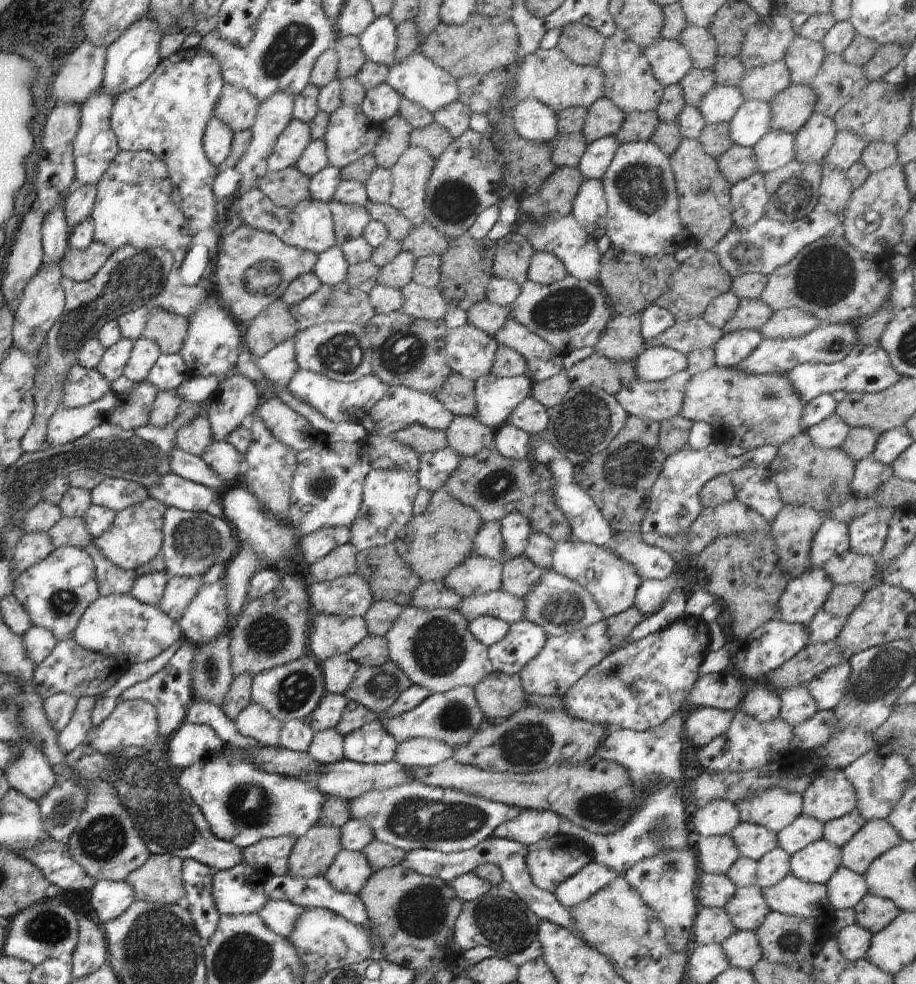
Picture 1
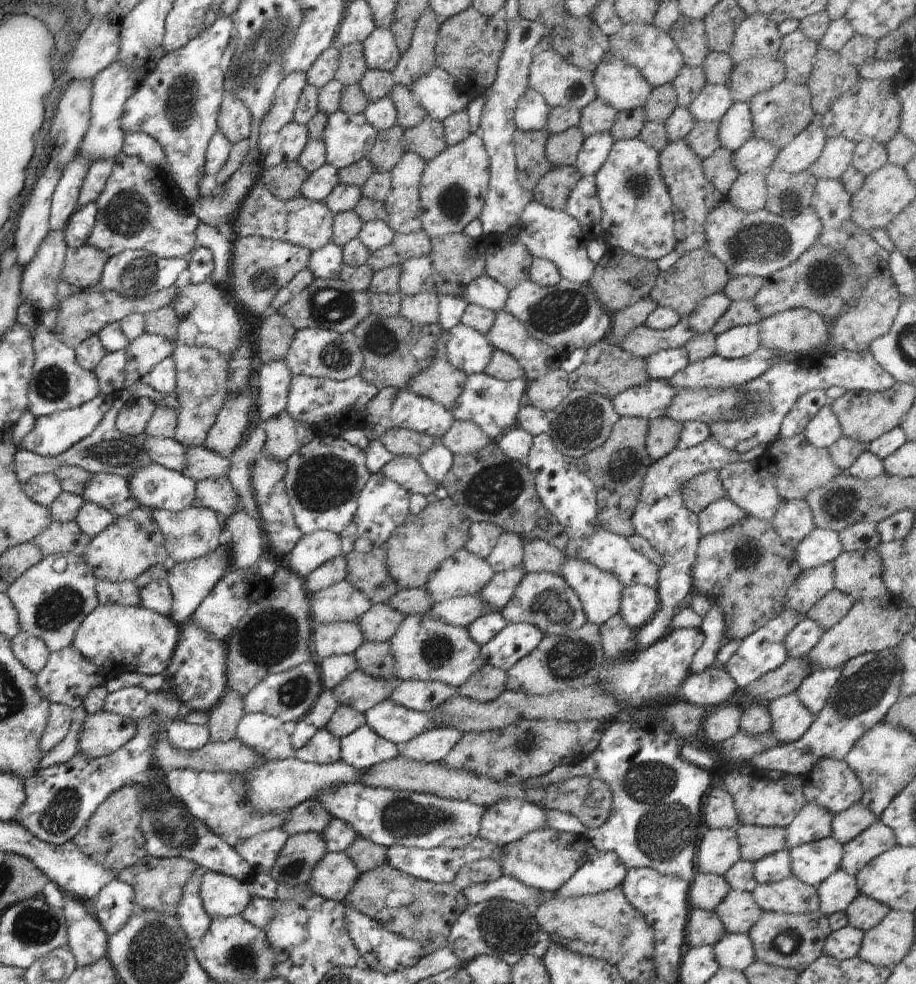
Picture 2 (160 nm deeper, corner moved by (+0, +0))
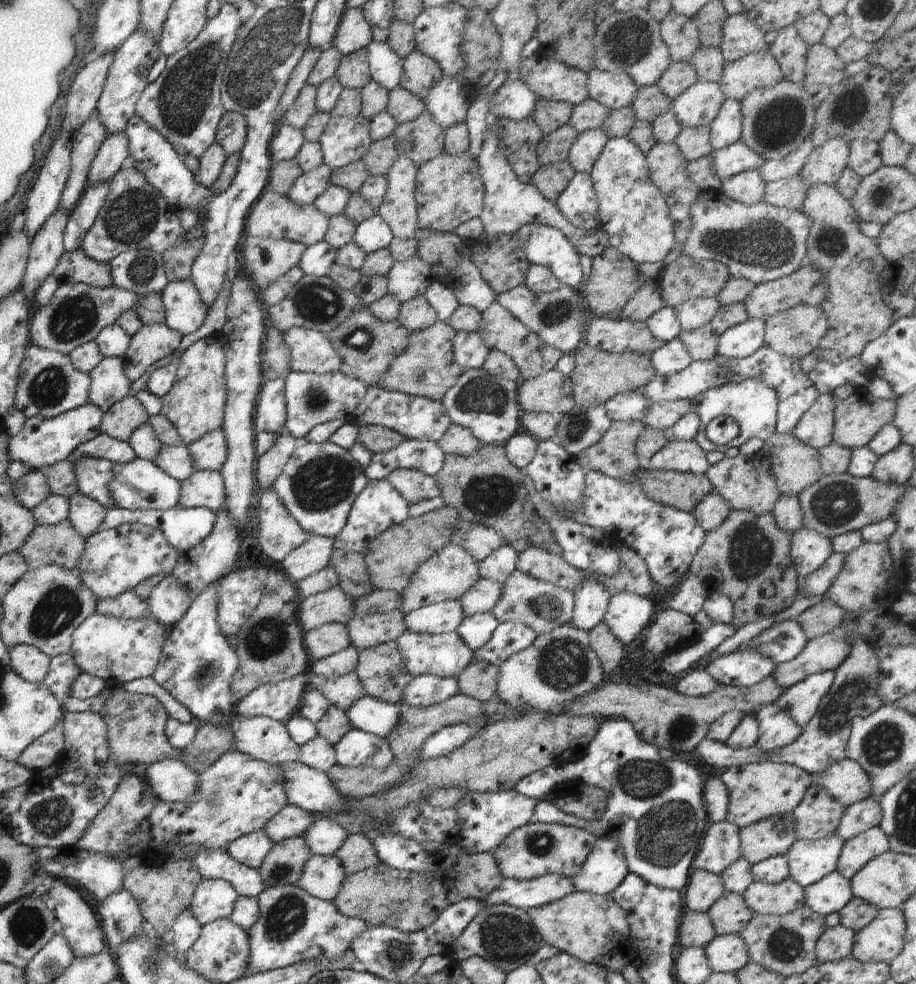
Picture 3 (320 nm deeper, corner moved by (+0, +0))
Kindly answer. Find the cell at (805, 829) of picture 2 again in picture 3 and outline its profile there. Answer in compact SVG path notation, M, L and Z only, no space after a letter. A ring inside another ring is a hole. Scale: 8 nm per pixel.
M818 783L810 785L793 810L797 839L816 840L837 832L845 807Z

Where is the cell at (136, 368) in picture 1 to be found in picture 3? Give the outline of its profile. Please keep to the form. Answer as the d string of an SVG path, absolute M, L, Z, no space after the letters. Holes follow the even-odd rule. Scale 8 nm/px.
M164 323L143 324L131 337L123 358L129 381L137 381L155 362L169 357L180 346L182 337Z

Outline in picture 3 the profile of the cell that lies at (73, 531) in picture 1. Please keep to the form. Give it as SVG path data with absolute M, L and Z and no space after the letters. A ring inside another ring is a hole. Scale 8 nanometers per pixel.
M68 519L55 525L38 525L16 551L27 562L29 570L56 565L78 568L85 539Z

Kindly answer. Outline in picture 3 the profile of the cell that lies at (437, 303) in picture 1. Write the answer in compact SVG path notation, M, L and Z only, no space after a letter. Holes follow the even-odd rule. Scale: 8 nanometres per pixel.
M416 297L402 303L399 308L400 324L403 324L410 332L423 331L439 320L436 311L425 297Z

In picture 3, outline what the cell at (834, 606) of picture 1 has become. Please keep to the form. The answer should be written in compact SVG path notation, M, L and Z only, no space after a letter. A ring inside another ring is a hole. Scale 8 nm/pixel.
M822 597L818 604L807 608L800 616L796 617L795 621L804 629L809 641L831 633L836 627L840 627L847 613L836 603Z

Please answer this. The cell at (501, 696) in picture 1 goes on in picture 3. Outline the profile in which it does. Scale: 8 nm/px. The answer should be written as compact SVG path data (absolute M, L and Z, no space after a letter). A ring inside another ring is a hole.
M472 657L466 668L457 676L460 693L476 700L488 702L496 698L499 667Z

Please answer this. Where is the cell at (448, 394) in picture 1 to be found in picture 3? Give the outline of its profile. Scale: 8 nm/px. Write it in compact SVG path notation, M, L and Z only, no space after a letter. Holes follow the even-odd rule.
M436 321L423 331L411 331L409 343L404 350L391 360L390 370L377 382L378 387L409 395L442 400L445 392L456 384L458 377L465 371L453 355L453 338L456 331L444 321Z

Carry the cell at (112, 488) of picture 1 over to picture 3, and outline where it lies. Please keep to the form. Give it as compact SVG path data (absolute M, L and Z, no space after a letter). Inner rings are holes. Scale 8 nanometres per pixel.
M78 457L72 464L79 491L107 509L115 508L107 487L109 480L112 480L113 464L94 457Z

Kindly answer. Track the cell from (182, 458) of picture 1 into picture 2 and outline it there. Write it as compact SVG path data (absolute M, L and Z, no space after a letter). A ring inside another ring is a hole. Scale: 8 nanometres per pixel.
M145 435L143 449L152 463L181 472L184 468L186 449L176 439L161 439Z

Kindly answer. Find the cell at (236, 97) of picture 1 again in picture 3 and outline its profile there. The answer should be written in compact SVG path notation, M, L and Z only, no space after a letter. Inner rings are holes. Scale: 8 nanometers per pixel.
M226 110L220 119L215 142L218 143L226 156L239 153L247 139L247 124L245 116L236 110Z

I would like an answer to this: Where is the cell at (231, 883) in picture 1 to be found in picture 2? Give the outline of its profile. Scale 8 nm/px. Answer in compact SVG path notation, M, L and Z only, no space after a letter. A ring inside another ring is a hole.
M206 870L201 876L199 895L212 919L240 915L253 896L252 882Z

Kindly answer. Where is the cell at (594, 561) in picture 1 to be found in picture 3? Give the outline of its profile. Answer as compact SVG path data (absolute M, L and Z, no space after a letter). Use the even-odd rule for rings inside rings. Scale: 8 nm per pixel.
M592 578L583 581L573 593L572 618L567 625L575 629L591 631L603 621L612 595Z

